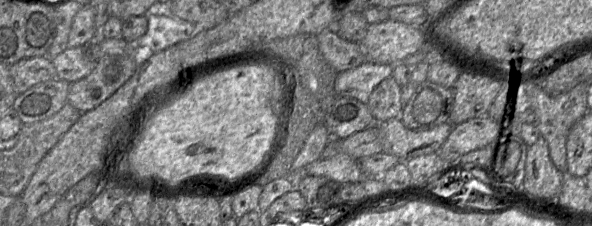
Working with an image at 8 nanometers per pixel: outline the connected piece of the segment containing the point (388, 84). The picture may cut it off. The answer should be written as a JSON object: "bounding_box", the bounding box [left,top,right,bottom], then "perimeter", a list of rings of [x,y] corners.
{"bounding_box":[366,77,402,123],"perimeter":[[[389,77],[372,91],[366,104],[375,123],[399,117],[402,110],[401,88],[392,77]]]}

